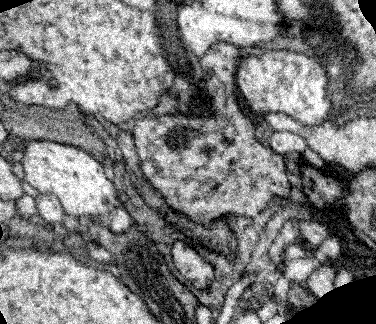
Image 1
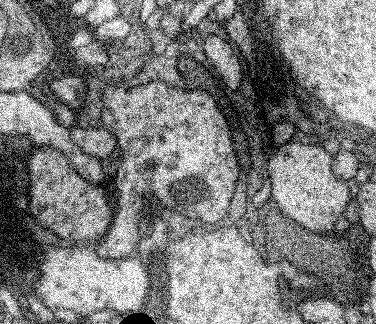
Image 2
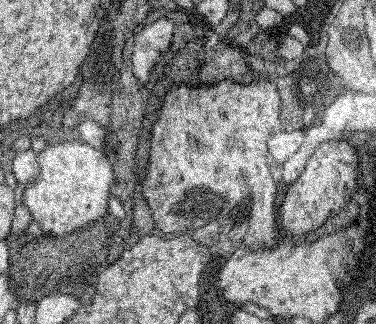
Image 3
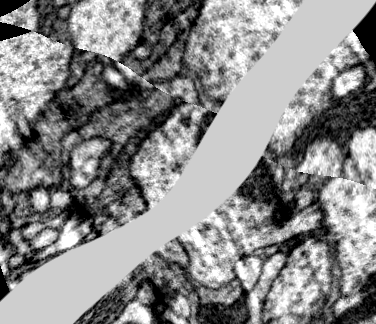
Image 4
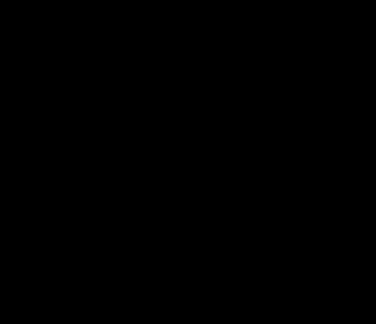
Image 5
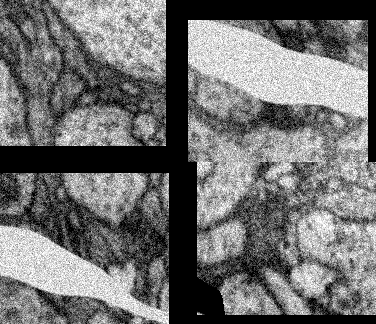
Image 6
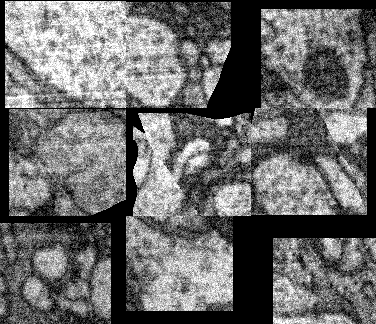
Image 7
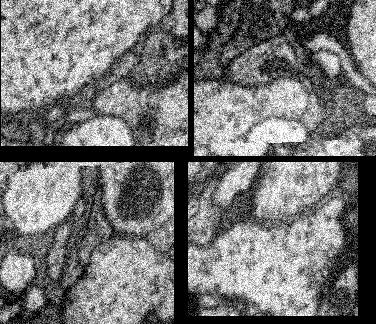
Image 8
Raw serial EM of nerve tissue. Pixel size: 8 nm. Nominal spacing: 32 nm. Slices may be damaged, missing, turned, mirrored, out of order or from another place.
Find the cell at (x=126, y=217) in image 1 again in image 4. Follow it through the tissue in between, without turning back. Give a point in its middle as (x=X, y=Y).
(x=112, y=76)

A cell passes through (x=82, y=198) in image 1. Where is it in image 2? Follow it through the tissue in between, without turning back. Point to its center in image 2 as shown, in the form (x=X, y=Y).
(x=302, y=183)

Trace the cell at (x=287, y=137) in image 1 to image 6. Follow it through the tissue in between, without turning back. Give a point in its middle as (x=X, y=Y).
(x=312, y=282)

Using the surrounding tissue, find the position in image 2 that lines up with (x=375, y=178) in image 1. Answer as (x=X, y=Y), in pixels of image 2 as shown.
(x=8, y=78)

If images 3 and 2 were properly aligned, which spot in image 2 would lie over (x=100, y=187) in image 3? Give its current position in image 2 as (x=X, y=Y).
(x=276, y=177)

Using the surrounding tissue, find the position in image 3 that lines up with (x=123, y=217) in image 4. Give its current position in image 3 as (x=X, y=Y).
(x=226, y=51)

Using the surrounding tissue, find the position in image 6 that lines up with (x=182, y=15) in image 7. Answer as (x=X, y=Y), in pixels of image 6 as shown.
(x=135, y=95)

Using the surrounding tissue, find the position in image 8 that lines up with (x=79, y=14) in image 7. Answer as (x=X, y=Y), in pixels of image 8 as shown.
(x=60, y=10)

